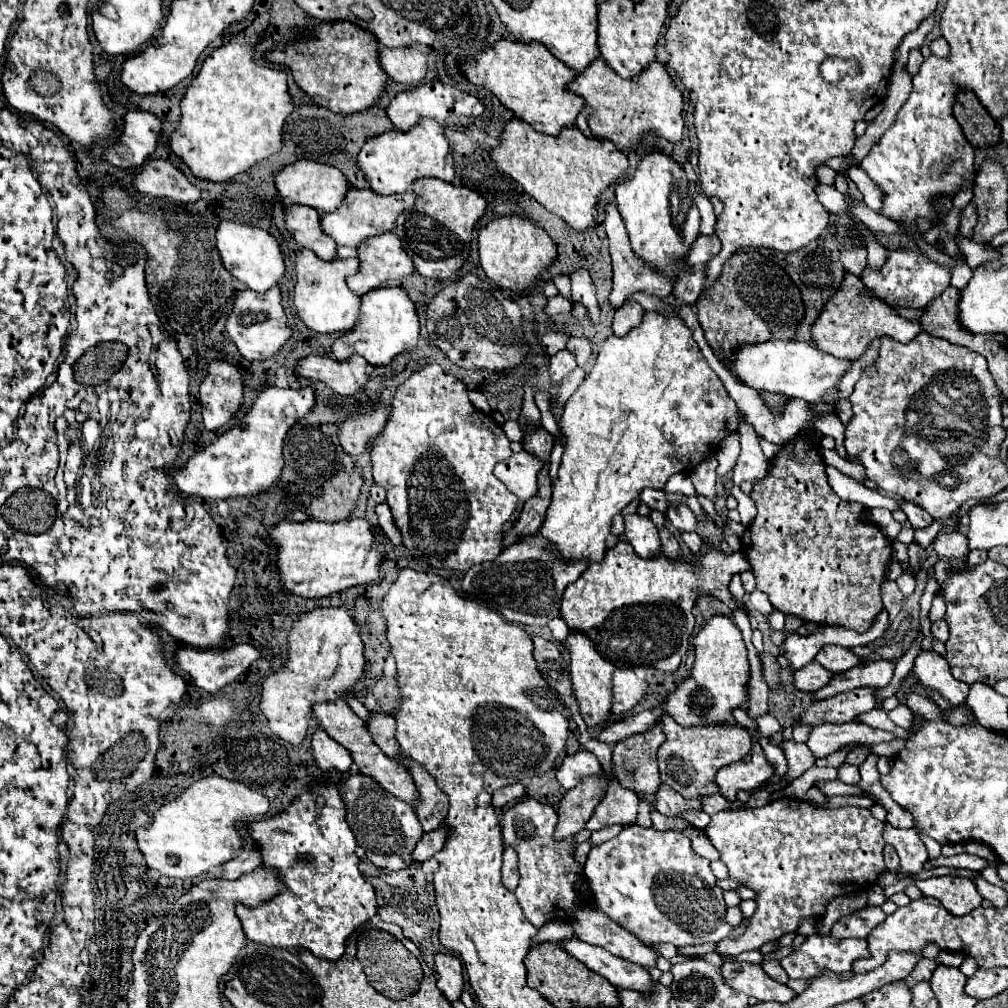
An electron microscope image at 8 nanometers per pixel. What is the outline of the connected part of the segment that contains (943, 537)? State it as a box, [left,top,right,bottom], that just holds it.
[933,530,969,558]

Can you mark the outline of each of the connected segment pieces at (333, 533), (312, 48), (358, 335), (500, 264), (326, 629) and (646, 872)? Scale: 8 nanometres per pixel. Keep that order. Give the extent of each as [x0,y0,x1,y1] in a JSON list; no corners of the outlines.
[[269,518,383,598],[265,22,387,114],[331,286,419,366],[477,214,557,296],[259,606,367,744],[585,824,733,946]]

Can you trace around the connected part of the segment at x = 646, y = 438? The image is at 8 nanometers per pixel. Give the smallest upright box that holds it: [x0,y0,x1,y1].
[539,310,737,560]

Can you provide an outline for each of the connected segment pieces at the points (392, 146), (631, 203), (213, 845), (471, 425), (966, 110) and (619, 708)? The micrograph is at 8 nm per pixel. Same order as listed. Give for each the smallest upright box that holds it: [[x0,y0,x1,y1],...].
[[357,118,455,196],[615,148,699,280],[137,776,269,878],[371,364,519,572],[953,90,1001,146],[611,670,647,714]]

